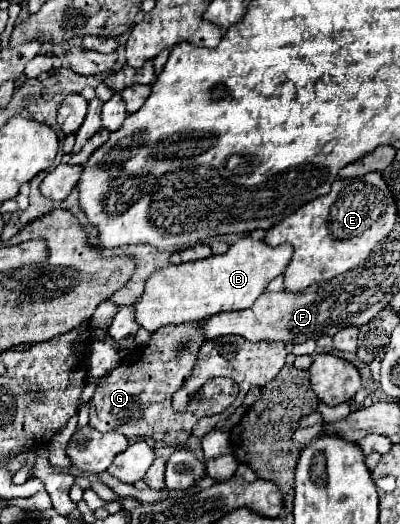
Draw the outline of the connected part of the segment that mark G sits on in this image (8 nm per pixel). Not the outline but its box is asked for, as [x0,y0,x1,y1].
[88,325,238,445]

